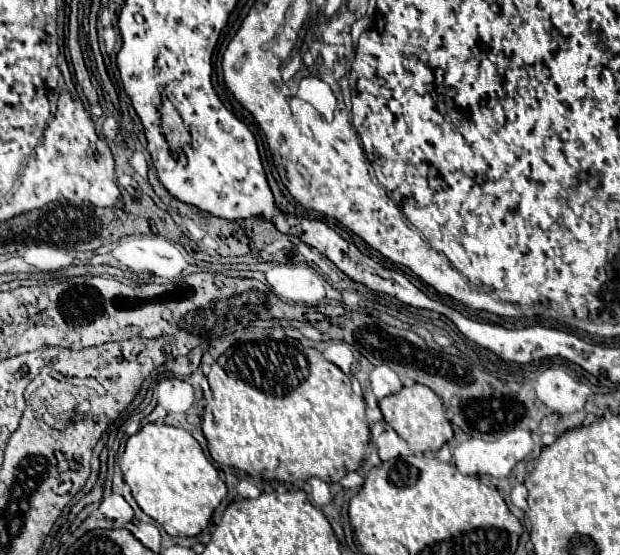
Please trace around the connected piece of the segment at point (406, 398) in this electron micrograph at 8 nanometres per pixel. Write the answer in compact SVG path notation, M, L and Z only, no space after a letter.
M424 384L404 386L398 394L386 396L380 402L384 420L396 430L396 434L408 442L412 452L438 452L444 442L452 438L452 424L446 418L442 400Z

